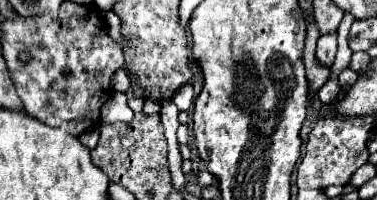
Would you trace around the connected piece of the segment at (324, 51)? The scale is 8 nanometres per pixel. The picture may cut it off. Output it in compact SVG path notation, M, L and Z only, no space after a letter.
M337 33L321 35L317 39L317 59L319 59L319 63L329 67L335 59L335 53L337 53Z

